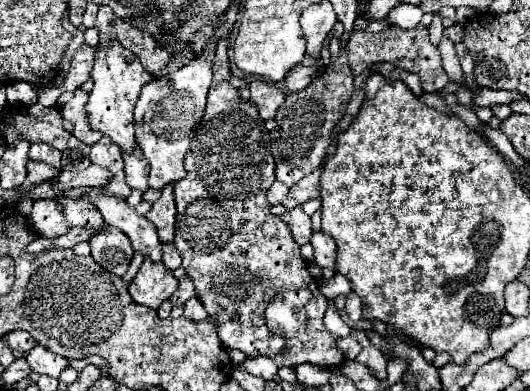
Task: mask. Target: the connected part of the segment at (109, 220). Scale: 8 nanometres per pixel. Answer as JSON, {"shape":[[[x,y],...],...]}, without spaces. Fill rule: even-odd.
{"shape":[[[81,187],[81,189],[71,189],[60,193],[67,197],[81,197],[81,195],[91,195],[95,207],[101,211],[103,219],[107,225],[113,225],[121,229],[129,239],[135,251],[141,255],[149,257],[155,263],[161,263],[163,257],[163,245],[157,237],[157,229],[153,229],[151,221],[147,221],[143,215],[139,215],[135,209],[129,209],[123,197],[107,197],[101,195],[97,189],[91,187]]]}

